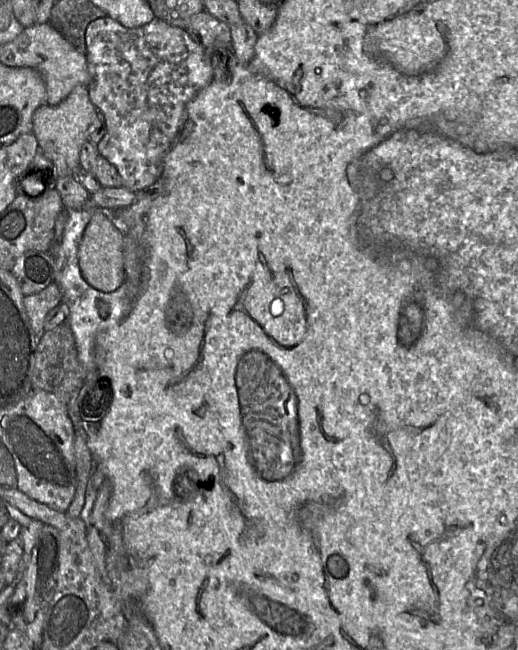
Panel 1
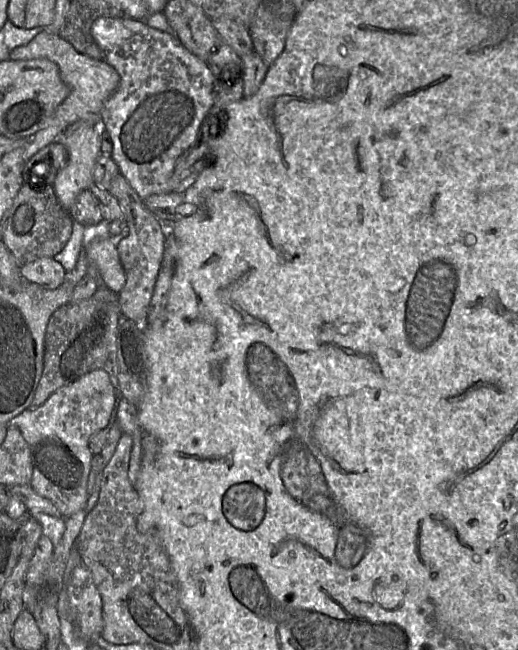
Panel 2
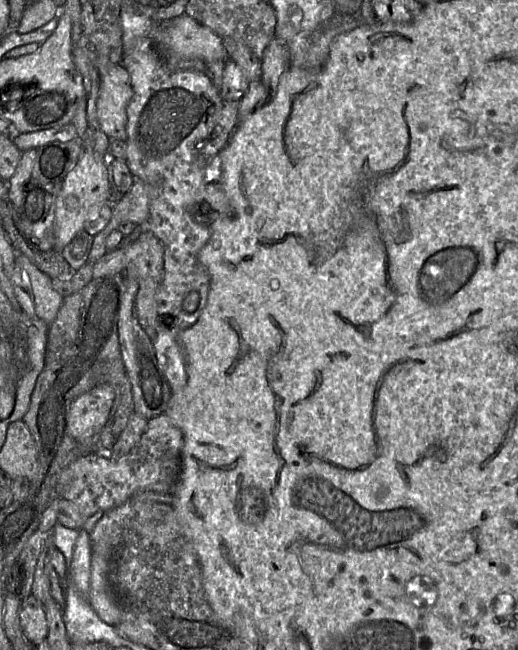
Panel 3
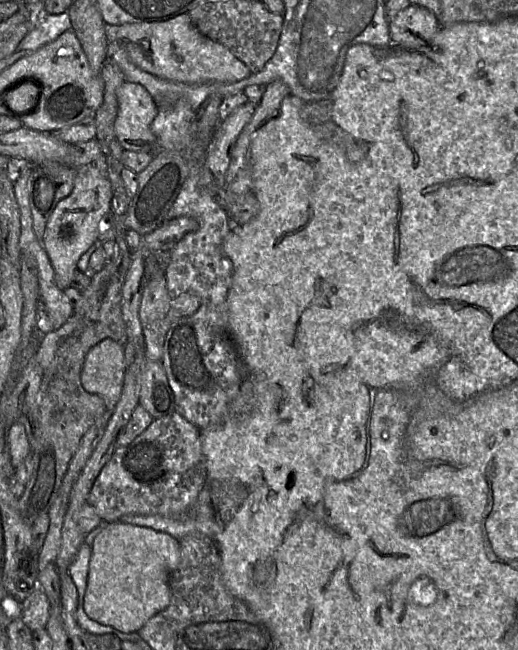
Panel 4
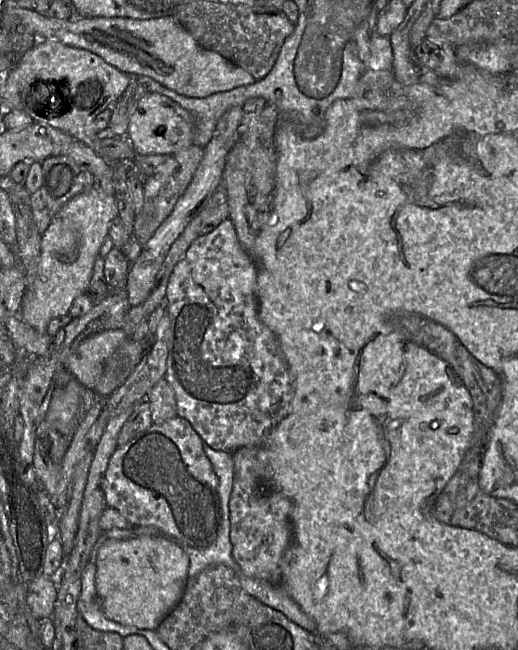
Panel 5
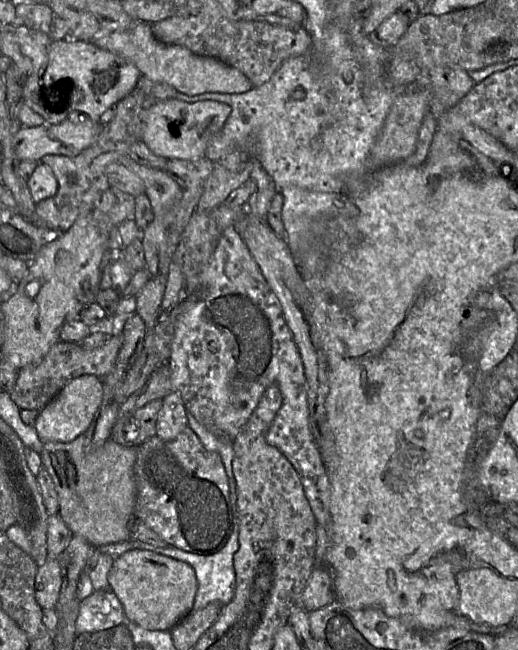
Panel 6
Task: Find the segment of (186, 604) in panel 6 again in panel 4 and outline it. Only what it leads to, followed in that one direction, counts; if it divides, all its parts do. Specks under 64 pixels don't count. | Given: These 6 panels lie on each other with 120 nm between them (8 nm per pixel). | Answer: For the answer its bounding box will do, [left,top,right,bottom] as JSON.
[84,522,180,632]

